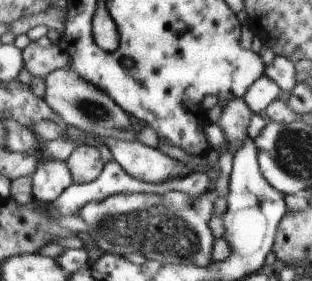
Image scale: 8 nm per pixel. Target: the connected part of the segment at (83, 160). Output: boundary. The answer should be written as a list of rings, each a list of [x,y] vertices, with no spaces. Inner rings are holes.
[[[84,144],[76,147],[67,159],[71,166],[74,184],[82,185],[96,181],[104,171],[105,163],[96,147]]]

